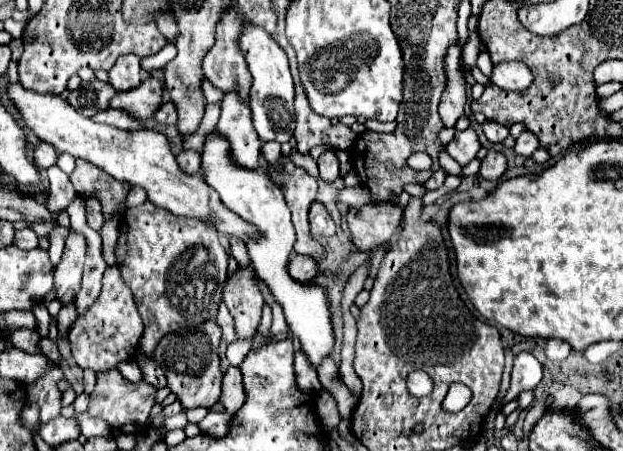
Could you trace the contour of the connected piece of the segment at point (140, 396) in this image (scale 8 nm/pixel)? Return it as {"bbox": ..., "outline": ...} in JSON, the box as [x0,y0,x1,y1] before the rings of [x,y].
{"bbox":[88,367,156,435],"outline":[[[112,367],[110,371],[96,373],[96,377],[98,377],[98,381],[96,381],[94,391],[90,393],[88,413],[110,423],[114,435],[140,433],[142,425],[148,425],[148,421],[150,421],[150,409],[156,403],[156,387],[152,387],[146,381],[130,383],[128,379],[122,377],[122,373],[116,367]]]}

